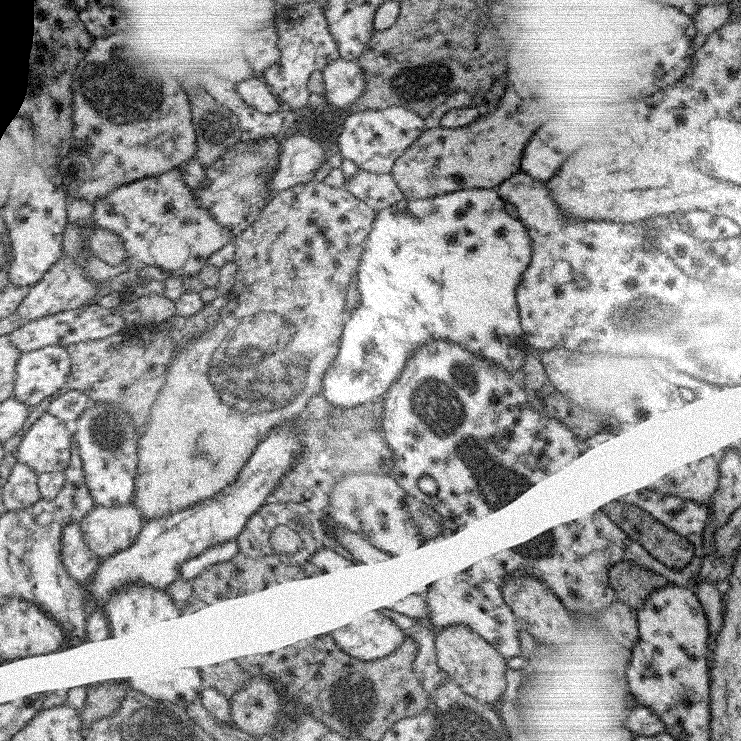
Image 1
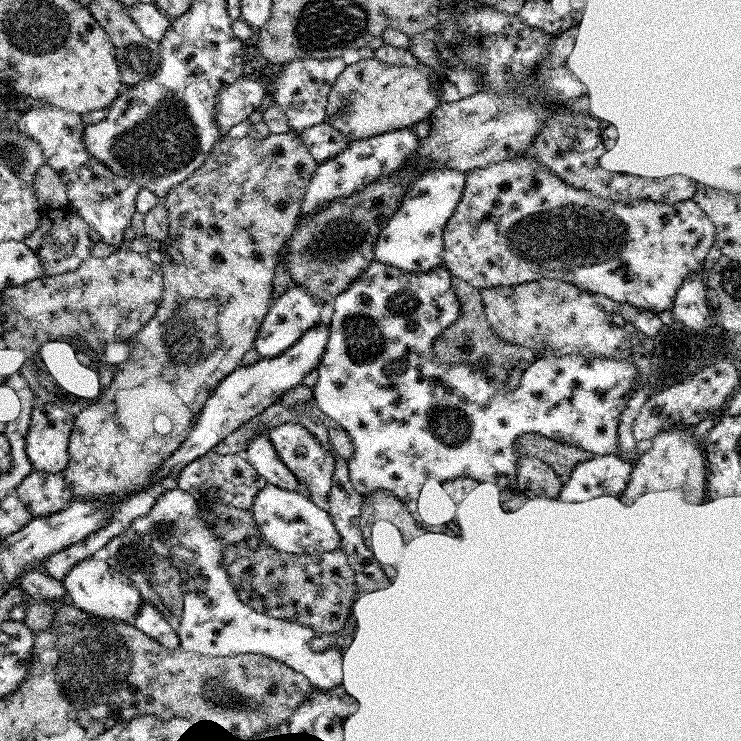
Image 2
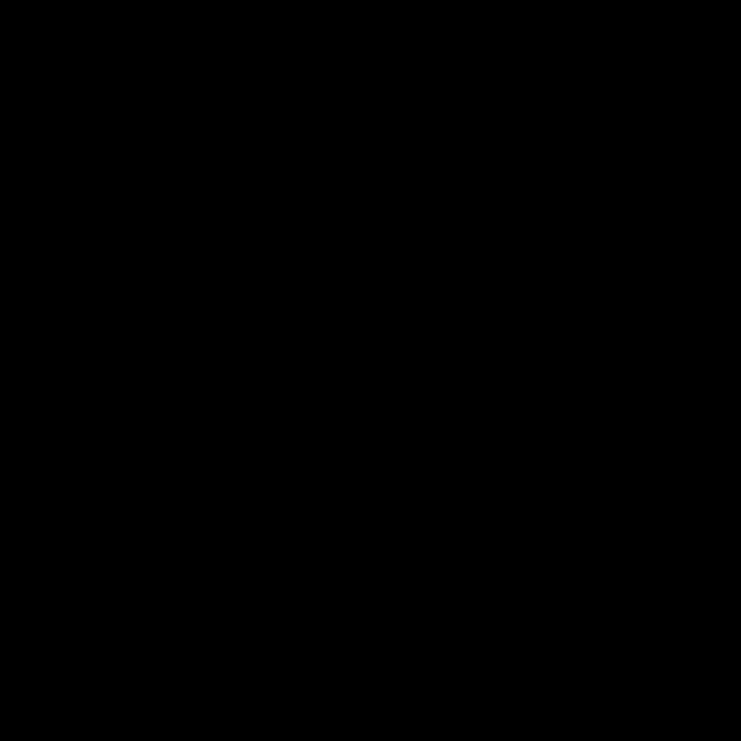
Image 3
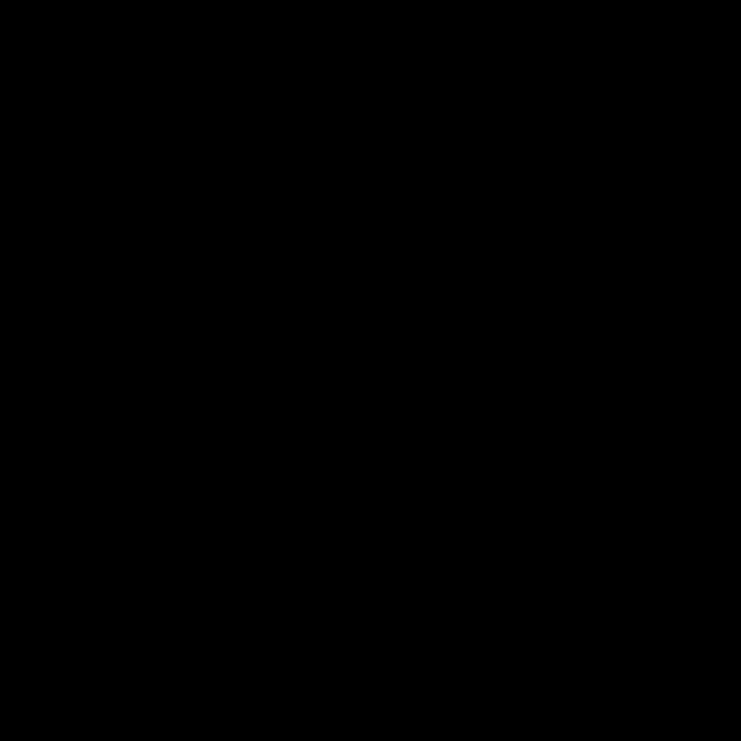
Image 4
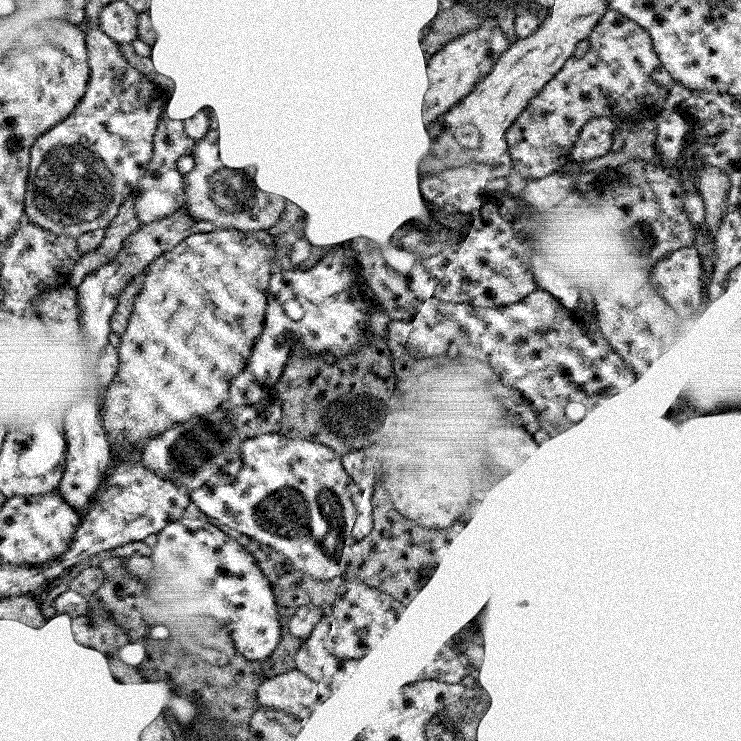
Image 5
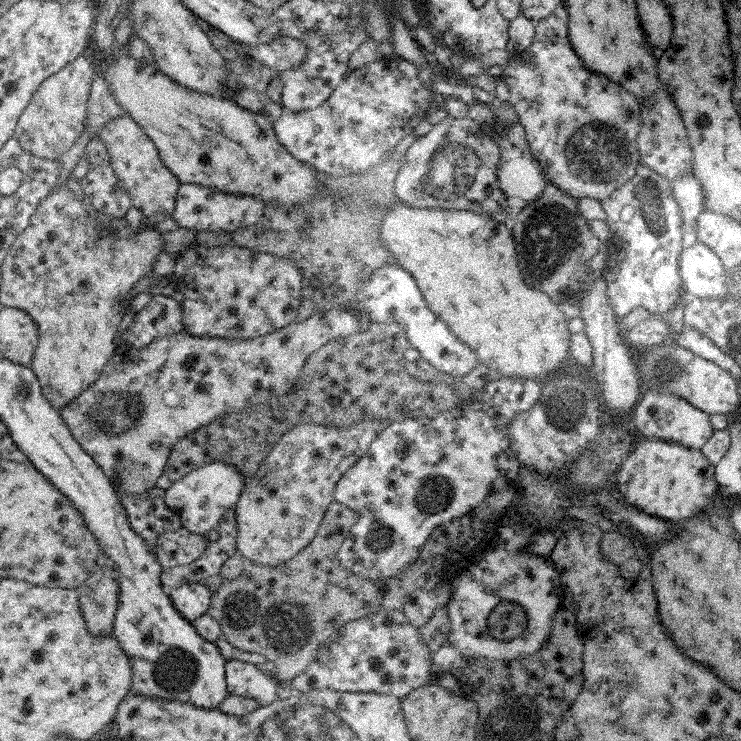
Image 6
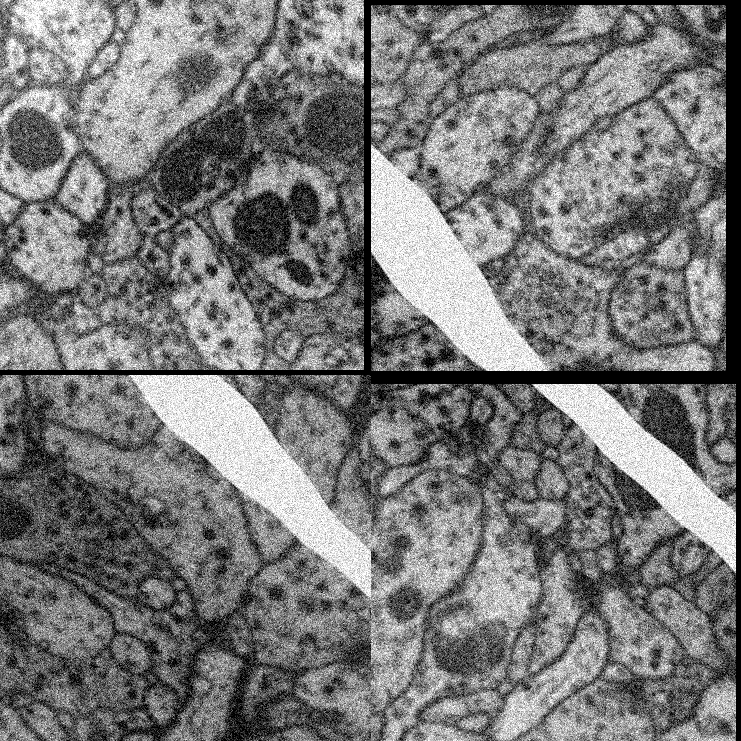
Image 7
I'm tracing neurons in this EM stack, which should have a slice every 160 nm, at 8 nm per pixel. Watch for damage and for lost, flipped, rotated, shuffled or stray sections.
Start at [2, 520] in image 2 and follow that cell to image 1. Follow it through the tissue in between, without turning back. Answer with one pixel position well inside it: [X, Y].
[80, 561]

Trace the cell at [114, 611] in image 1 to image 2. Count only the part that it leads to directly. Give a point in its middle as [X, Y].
[92, 585]

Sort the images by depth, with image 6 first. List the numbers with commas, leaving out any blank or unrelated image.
6, 5, 7, 1, 2

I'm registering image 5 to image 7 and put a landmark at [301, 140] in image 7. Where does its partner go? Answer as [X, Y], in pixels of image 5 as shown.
[301, 438]

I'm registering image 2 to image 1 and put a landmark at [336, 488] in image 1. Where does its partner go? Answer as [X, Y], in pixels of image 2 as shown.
[274, 429]

